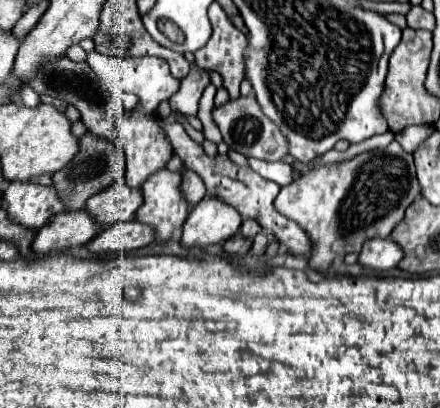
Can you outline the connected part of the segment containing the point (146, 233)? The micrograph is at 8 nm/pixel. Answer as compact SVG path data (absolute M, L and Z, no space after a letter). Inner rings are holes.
M137 220L119 222L101 230L95 240L87 244L91 252L131 252L139 250L155 240L155 230Z

